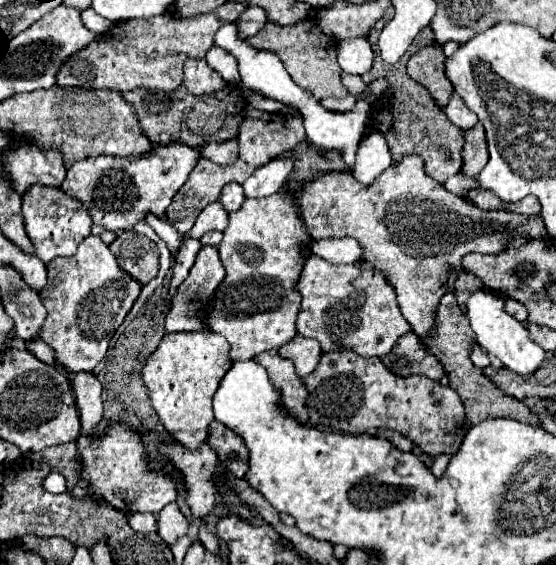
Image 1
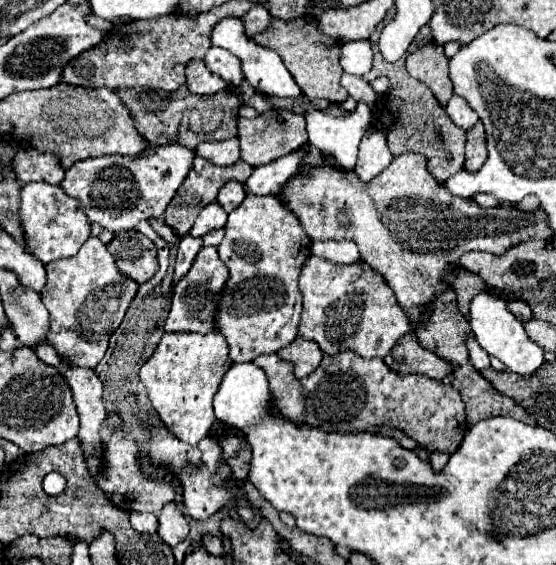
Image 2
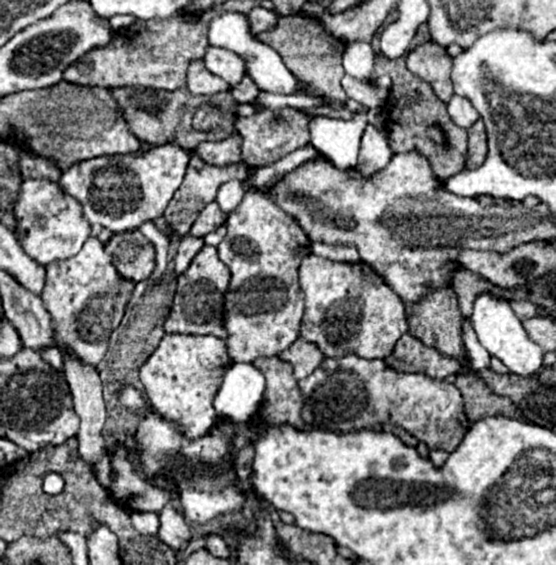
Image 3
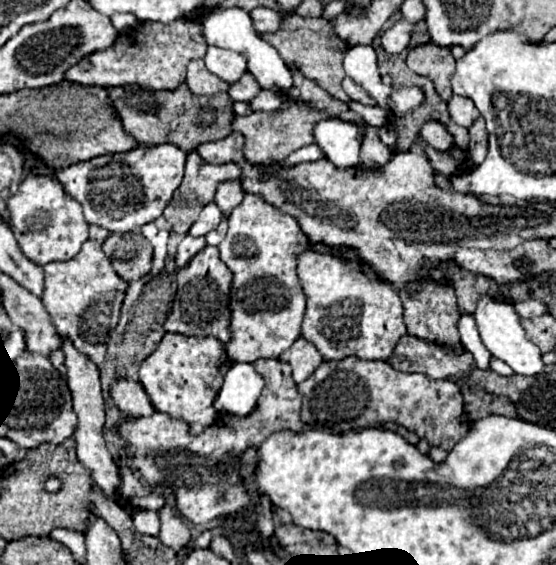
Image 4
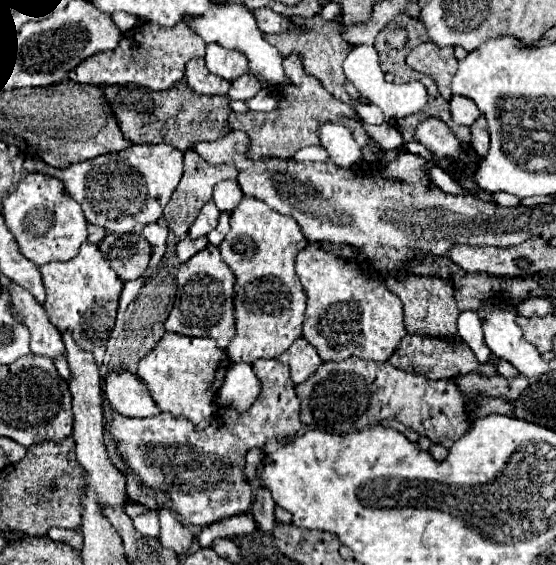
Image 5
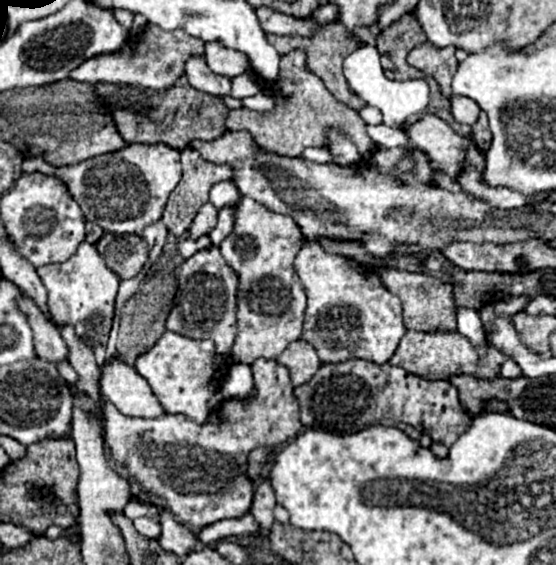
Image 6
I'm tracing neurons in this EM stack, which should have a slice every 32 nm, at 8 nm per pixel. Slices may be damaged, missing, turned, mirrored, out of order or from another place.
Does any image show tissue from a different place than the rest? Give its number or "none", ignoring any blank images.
none

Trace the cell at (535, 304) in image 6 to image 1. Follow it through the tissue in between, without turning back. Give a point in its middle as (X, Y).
(517, 311)

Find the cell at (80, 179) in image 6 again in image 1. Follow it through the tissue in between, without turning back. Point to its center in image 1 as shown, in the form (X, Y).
(118, 191)

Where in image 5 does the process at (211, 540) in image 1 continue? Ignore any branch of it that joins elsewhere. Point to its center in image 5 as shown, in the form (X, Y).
(227, 549)

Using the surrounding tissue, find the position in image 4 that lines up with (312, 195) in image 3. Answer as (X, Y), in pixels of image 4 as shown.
(312, 195)

